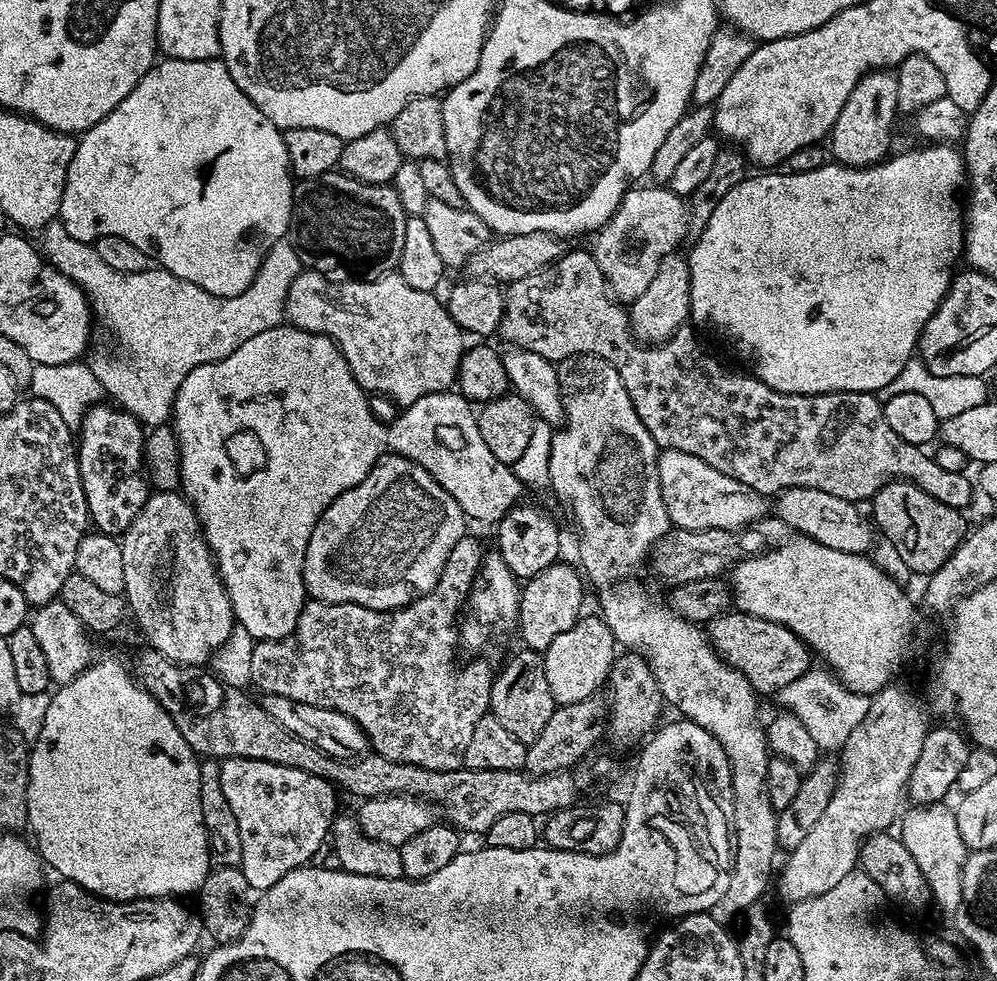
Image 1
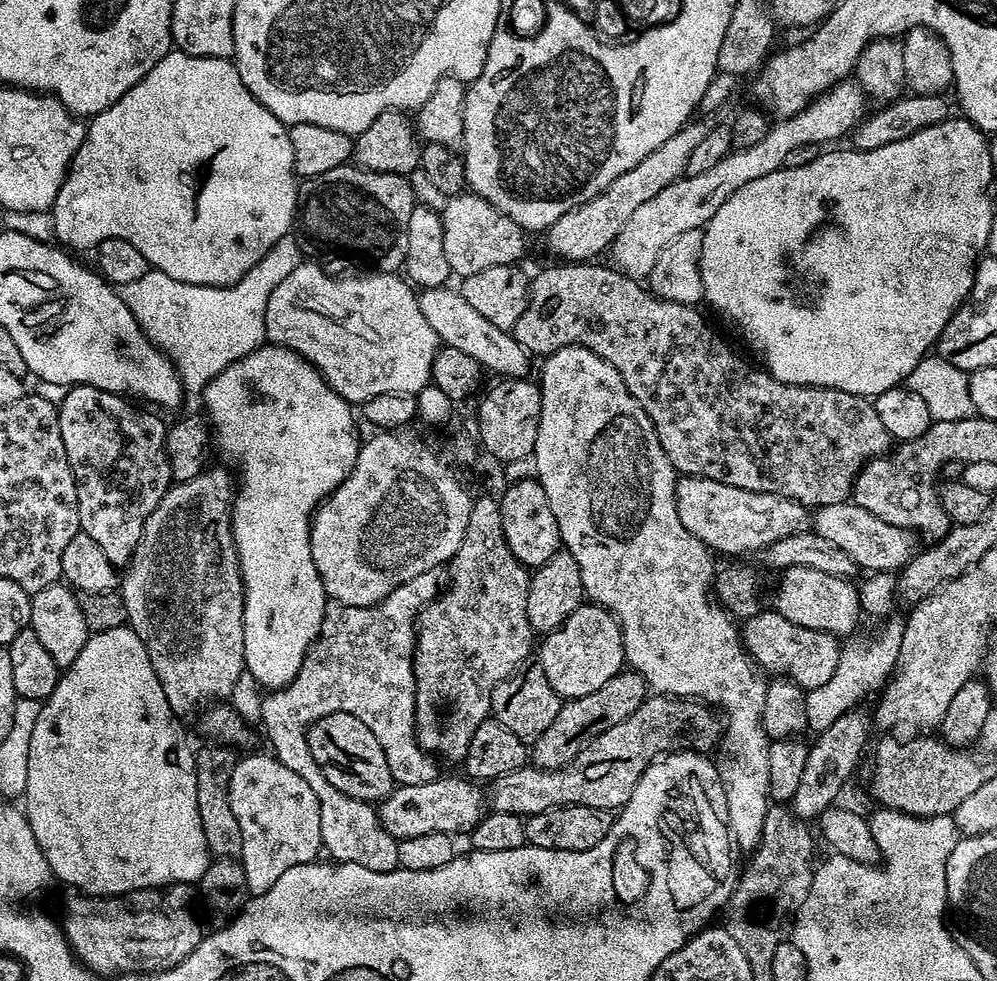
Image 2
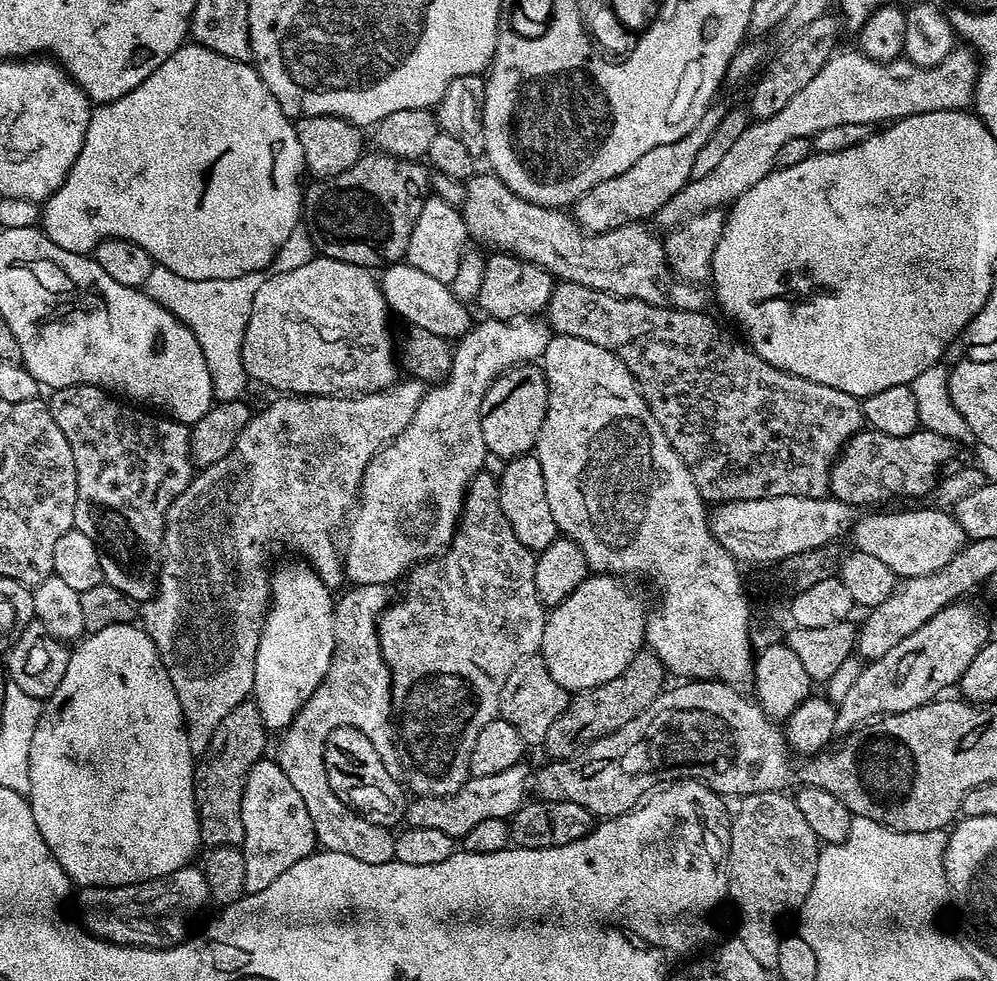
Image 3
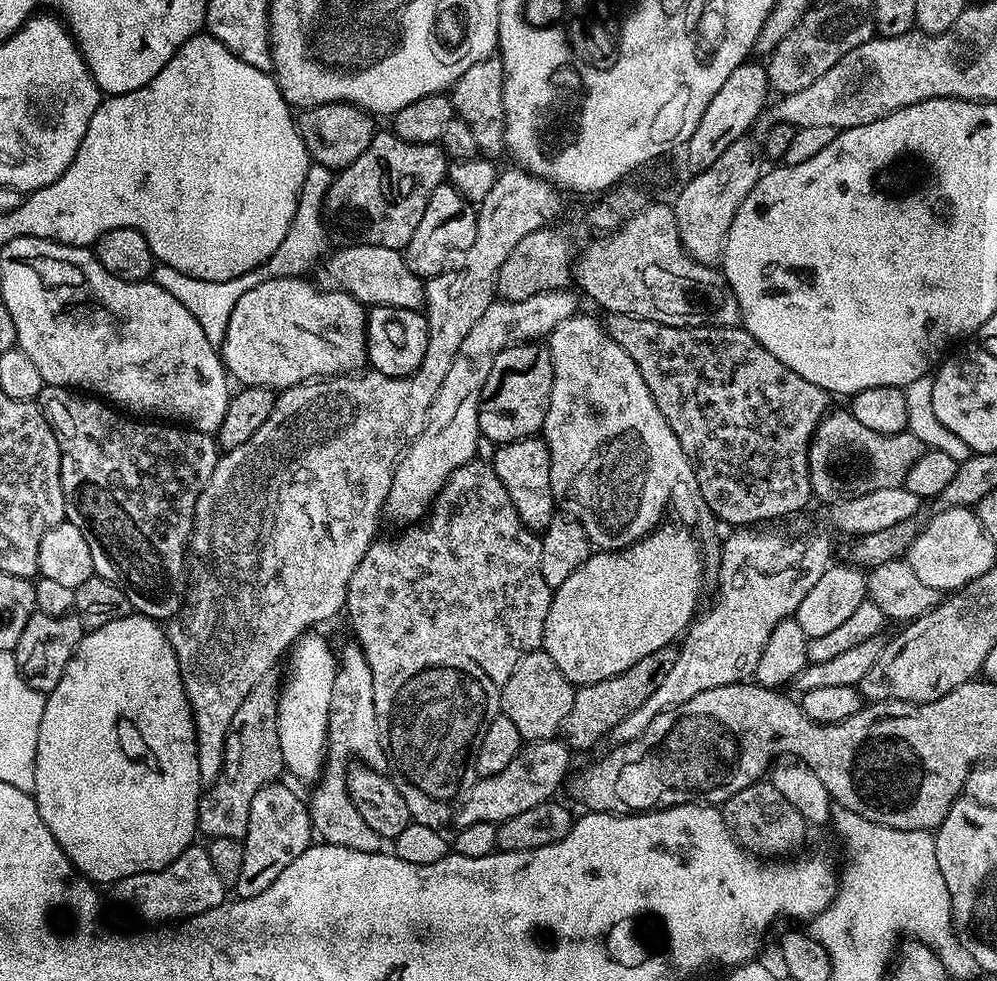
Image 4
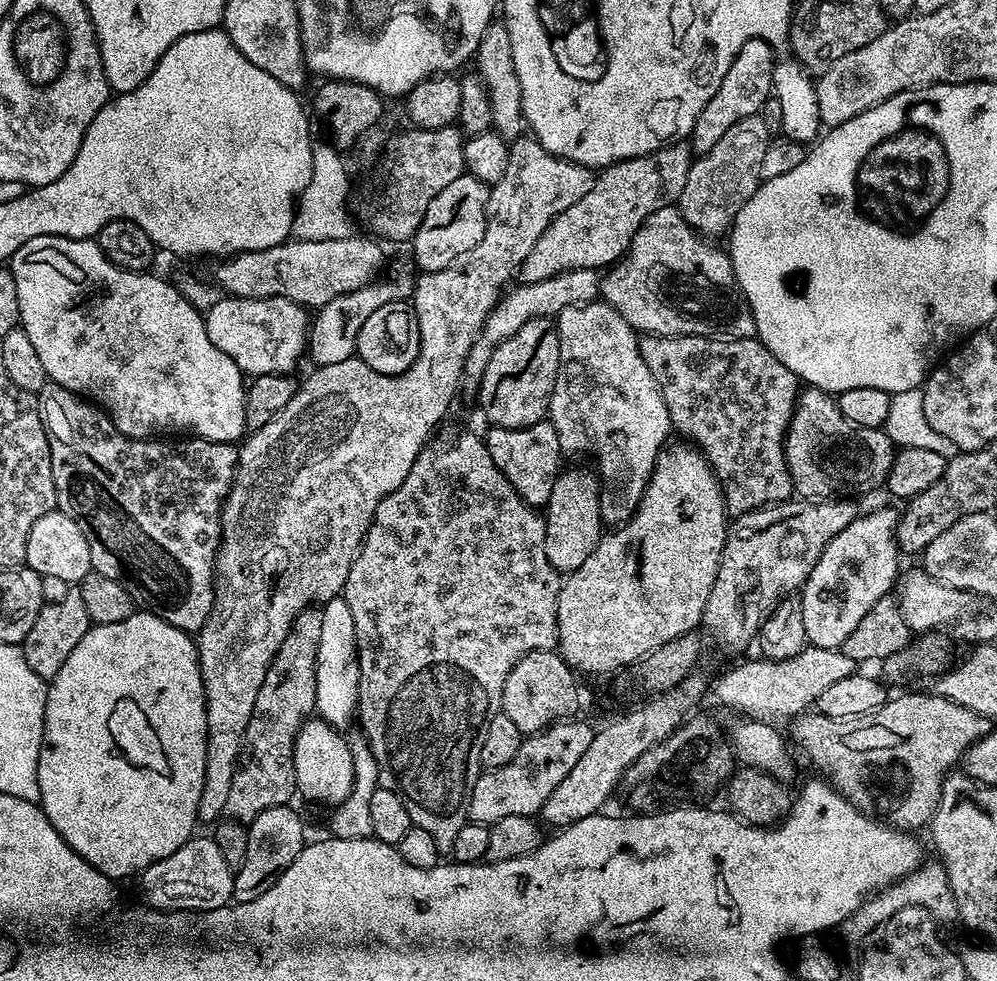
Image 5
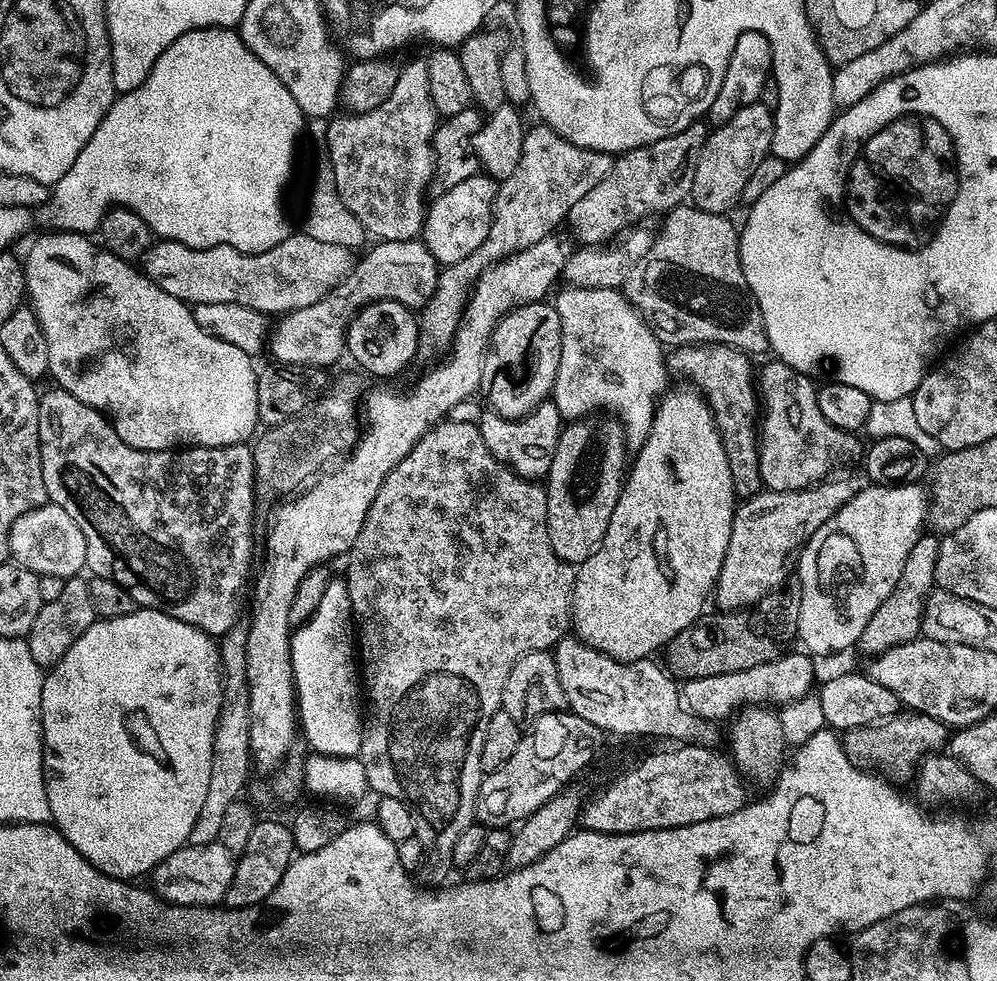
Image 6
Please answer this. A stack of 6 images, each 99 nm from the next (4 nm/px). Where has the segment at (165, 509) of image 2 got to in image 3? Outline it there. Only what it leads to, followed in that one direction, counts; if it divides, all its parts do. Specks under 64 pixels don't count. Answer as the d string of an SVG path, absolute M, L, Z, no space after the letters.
M408 378L405 381L405 384L397 382L392 387L384 389L383 392L367 392L361 396L281 395L276 398L280 400L274 401L269 408L264 408L261 412L257 411L253 415L246 430L242 430L242 434L238 434L238 442L234 442L234 450L230 450L230 454L226 454L226 458L222 458L222 462L214 462L210 467L197 471L193 475L192 481L182 490L182 494L178 494L172 505L168 507L168 512L164 515L164 537L160 543L162 563L158 568L156 595L151 600L143 601L142 620L144 616L144 621L142 621L142 627L144 633L154 642L154 646L162 658L162 666L166 666L166 674L170 674L170 682L174 682L174 690L178 694L178 702L182 706L193 757L203 756L204 751L210 746L210 738L214 734L218 722L222 722L222 718L226 718L226 714L230 714L230 710L234 710L234 706L238 706L242 701L252 696L256 651L262 634L264 616L268 612L268 606L272 599L268 547L284 532L285 538L305 556L301 557L320 575L320 581L329 590L336 590L340 583L345 583L342 552L338 544L336 548L336 527L340 523L342 523L341 525L345 523L346 517L353 511L354 505L357 503L360 483L364 477L366 466L389 440L402 434L402 430L406 430L410 418L414 418L414 414L418 410L418 402L422 402L426 391L425 385L415 378Z

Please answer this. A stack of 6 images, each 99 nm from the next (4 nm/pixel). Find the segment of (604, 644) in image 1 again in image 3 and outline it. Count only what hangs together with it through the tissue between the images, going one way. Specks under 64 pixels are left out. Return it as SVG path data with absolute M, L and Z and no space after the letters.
M589 574L582 586L575 588L561 604L555 605L547 613L539 655L543 656L546 670L550 670L554 682L558 682L558 686L565 688L569 694L585 692L594 686L602 686L602 682L610 682L610 678L618 678L618 674L622 674L626 666L630 666L636 653L645 647L644 604L624 584L627 583L619 576Z

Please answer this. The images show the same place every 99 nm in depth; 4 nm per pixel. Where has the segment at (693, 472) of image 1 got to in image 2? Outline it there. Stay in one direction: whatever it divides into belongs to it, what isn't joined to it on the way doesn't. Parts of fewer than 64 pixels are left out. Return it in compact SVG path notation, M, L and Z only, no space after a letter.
M681 475L676 482L676 501L678 502L678 516L682 518L682 526L694 534L694 538L701 540L713 553L725 552L728 558L740 558L743 552L758 554L770 542L778 542L778 538L786 538L795 532L803 532L809 527L810 512L798 500L789 496L775 496L765 492L751 492L742 490L738 486L726 486L726 482L714 482L710 478L701 476Z

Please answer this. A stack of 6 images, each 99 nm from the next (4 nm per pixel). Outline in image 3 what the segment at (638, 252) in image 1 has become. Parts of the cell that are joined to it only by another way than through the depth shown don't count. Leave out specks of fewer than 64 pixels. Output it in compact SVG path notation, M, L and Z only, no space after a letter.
M968 46L953 47L952 53L933 68L919 68L903 58L883 64L871 60L859 50L837 51L826 66L822 66L822 70L818 70L818 74L814 74L814 78L810 78L810 82L806 82L806 86L802 86L802 90L798 90L798 94L794 94L782 110L778 110L778 114L748 123L738 142L730 146L730 154L718 162L718 170L706 174L706 178L689 180L661 206L654 220L664 230L671 230L694 214L731 205L743 192L750 190L754 182L762 182L762 178L776 168L778 149L785 142L790 142L790 138L811 138L822 130L830 130L830 126L842 126L846 122L880 126L885 122L901 120L904 116L934 110L967 109L973 103L979 75L978 57Z

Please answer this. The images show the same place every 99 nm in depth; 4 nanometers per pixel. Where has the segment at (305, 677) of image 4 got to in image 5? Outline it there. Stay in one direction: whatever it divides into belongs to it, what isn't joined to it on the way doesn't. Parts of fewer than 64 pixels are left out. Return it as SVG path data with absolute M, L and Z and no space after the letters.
M319 718L305 719L300 733L294 742L294 774L296 775L296 791L302 797L313 800L316 804L332 804L338 806L350 794L354 782L354 762L352 749L347 739L343 740L341 733L331 724Z

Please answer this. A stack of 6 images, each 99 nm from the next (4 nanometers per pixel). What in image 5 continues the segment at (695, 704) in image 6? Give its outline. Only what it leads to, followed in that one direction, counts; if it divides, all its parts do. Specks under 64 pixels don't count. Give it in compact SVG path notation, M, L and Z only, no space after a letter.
M811 646L803 648L798 654L794 654L794 658L786 658L785 660L766 660L763 658L755 658L756 660L748 660L745 664L740 664L737 668L732 668L729 672L724 672L716 680L716 685L711 685L710 692L716 695L716 700L720 704L725 704L728 708L733 708L736 712L742 712L745 717L771 721L772 716L785 716L791 718L800 715L801 712L807 712L815 705L816 700L828 689L834 682L838 682L841 678L850 678L857 671L857 661L846 658L846 654L842 650L835 648L813 648Z

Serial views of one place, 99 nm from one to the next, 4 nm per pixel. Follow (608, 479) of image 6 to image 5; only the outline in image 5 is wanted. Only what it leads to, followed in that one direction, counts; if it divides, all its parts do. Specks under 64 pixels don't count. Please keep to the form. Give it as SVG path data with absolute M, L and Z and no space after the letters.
M565 467L560 475L556 477L554 490L550 494L546 505L546 515L544 516L544 525L546 525L546 558L550 558L550 566L554 566L556 571L561 574L578 570L578 566L582 566L582 562L586 562L586 558L590 558L590 554L594 554L594 550L598 546L602 535L600 478L591 467L589 468Z

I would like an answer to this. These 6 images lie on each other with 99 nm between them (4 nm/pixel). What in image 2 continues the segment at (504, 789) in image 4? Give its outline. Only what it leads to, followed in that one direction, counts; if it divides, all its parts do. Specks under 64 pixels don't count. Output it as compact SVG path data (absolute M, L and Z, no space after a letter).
M440 774L436 780L422 785L399 785L393 787L386 799L379 801L379 822L395 840L418 838L418 834L446 832L471 833L474 825L486 811L486 796L481 785L463 775Z

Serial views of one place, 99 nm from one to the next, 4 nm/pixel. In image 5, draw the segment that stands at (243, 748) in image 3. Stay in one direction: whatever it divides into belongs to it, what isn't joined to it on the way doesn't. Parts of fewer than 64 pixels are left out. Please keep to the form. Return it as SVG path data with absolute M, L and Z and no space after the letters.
M319 607L303 608L296 615L296 621L290 626L286 638L282 638L282 646L278 646L276 656L268 666L268 673L258 690L258 698L254 702L252 717L246 726L244 735L246 747L234 774L234 782L230 782L230 796L226 798L224 810L233 820L251 822L255 816L262 814L262 810L288 804L291 796L297 795L294 742L306 717L316 706L316 651L322 642L323 617L323 611Z

